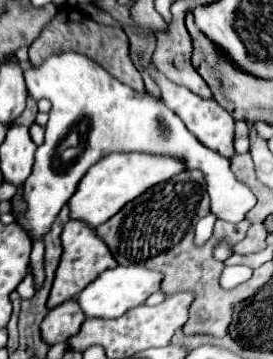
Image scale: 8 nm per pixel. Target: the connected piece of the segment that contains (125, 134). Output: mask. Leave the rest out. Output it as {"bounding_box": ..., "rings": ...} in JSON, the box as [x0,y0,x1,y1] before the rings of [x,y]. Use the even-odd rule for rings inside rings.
{"bounding_box":[21,51,255,237],"rings":[[[73,51],[51,55],[43,65],[27,69],[25,81],[29,93],[41,93],[37,97],[47,97],[53,105],[45,129],[45,143],[37,147],[33,171],[25,181],[27,225],[21,227],[29,235],[43,237],[47,233],[87,169],[109,153],[167,155],[183,161],[187,169],[199,169],[207,181],[211,211],[229,223],[243,221],[245,213],[255,205],[255,195],[235,179],[229,161],[195,141],[179,115],[147,91],[135,91],[111,77],[89,57]],[[159,117],[163,119],[163,125],[167,125],[167,131],[161,129]]]}

